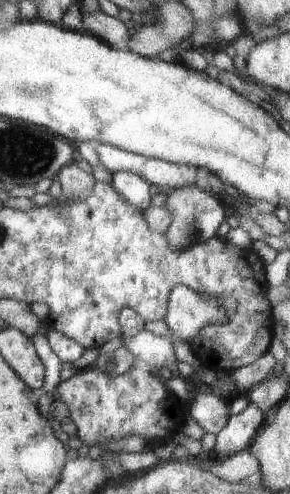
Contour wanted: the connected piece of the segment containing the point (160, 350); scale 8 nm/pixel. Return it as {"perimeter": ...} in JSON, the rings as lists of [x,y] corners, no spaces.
{"perimeter":[[[144,330],[123,341],[125,350],[130,350],[136,360],[150,364],[155,372],[169,374],[178,364],[169,334],[156,336]]]}

